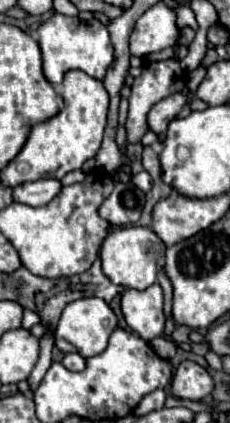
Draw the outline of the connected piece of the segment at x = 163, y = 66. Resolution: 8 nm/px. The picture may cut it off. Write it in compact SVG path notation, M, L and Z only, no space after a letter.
M176 58L152 62L142 68L142 74L134 78L134 84L130 88L132 94L128 98L130 108L128 108L126 132L130 144L140 142L140 138L148 132L146 124L148 110L162 98L182 92L184 86L186 86L186 72L182 70Z

